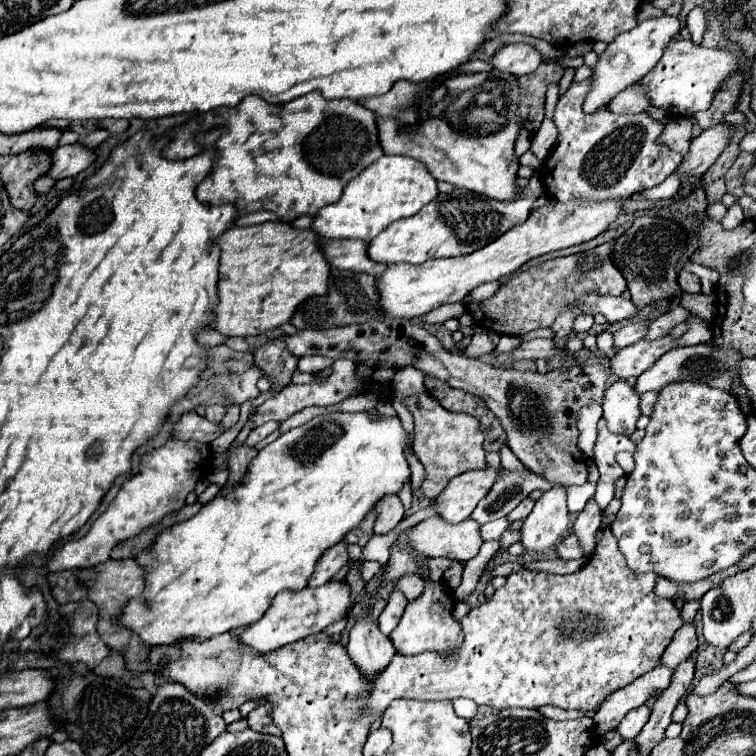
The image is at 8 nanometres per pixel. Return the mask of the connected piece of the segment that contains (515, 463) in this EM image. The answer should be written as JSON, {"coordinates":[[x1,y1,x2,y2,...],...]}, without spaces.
{"coordinates":[[503,445,500,450,501,466,510,470,523,470,525,466,520,460,510,451,507,445]]}

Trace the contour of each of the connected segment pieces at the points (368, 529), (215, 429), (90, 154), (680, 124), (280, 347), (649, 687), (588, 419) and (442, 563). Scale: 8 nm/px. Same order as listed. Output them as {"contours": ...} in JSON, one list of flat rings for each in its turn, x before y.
{"contours":[[[372,510,372,512,368,512,366,514,366,520,362,520,362,524,358,524,358,528,354,528,354,530,350,530,348,534,346,534,346,544,358,544,358,546,366,546,366,542,372,538,372,534,374,534,374,520,376,520,376,512]],[[194,410,184,412,182,418,172,428,172,440,198,440,198,442,212,442,222,434,222,428,206,418,198,416]],[[82,144,60,146,54,150,52,170,48,172,48,176,54,180,78,176,80,172,84,172,94,162,96,162,96,152,92,148,86,148]],[[688,116,668,120,660,136,660,144,666,144,668,148,681,153,683,157,689,152,691,140,692,120]],[[282,338,270,340,254,350,254,366,260,368,260,372,270,378,272,390,276,392,280,386,290,384,296,364,298,364,298,358,286,350,286,344]],[[658,666,652,672,648,672,648,676,640,676,626,688,620,688,612,696,608,696,594,716,596,734,602,736,608,730,614,730,632,708,642,706,654,692,666,690,670,678,672,670,666,666]],[[592,404,592,406,582,408,582,412,578,416,578,432,580,432,578,446,588,460,592,458,592,440,596,440,596,424,600,418,602,418,600,404]],[[428,558,428,568,430,568,430,580,432,582,440,582,442,572,450,566,452,560,448,558]]]}

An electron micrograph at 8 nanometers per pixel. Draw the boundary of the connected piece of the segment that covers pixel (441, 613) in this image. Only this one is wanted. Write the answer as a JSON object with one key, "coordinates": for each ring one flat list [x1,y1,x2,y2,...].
{"coordinates":[[426,580,426,588,424,588,422,596,406,606,400,624,390,634,390,640,396,648,396,652,400,652,404,656,420,654,426,650,446,654,446,656,452,654,462,642,462,628,460,628,460,622,456,622,452,618,452,608,454,608,452,592,442,584,434,586,430,580]]}

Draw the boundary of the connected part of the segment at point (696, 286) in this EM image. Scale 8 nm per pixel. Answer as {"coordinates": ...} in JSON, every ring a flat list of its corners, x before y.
{"coordinates":[[682,270,680,278,678,278,678,284,680,284,680,288,682,288,684,292,688,292,688,294,698,294,698,292,700,292,700,280,698,280,694,274,686,272,686,270]]}

